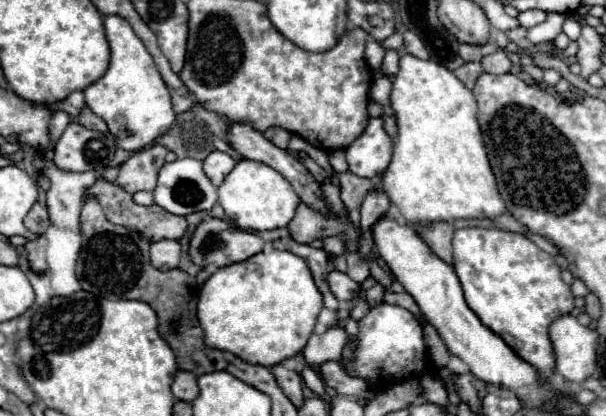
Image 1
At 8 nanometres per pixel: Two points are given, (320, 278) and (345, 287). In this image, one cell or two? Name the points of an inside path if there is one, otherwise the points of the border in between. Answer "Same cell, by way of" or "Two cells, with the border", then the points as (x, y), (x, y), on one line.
Two cells, with the border (330, 270), (328, 272), (326, 282), (328, 283), (328, 286), (330, 287), (332, 294), (339, 300), (339, 303), (341, 305)

